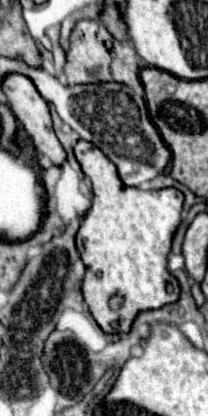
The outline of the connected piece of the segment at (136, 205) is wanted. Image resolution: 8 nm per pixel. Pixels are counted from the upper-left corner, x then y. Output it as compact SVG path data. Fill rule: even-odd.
M78 140L74 154L90 178L94 194L92 208L76 234L78 252L86 264L82 282L84 302L106 334L128 334L140 312L158 310L180 298L180 284L168 272L168 254L174 232L182 222L184 196L176 188L140 190L124 186L108 156L86 140ZM114 294L124 298L120 310L108 308L108 298Z

